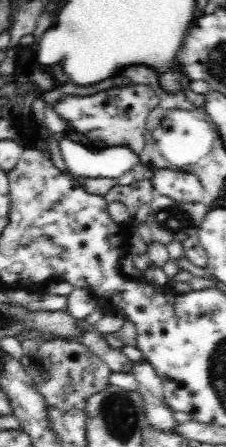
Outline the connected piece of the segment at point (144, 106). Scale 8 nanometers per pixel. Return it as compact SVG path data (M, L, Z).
M130 85L130 87L116 87L108 91L100 91L90 97L64 97L60 103L54 105L56 113L70 121L70 131L80 133L88 145L96 145L98 149L114 147L114 145L128 145L140 155L144 151L144 125L148 113L158 105L160 97L146 85Z

